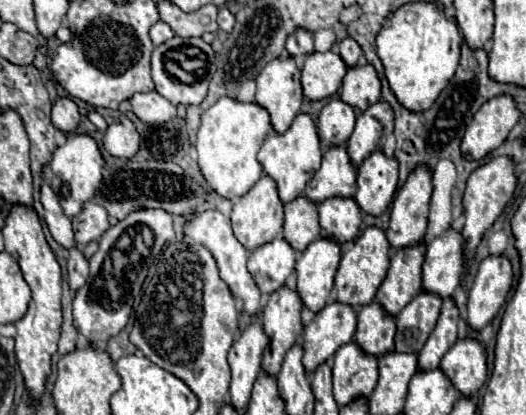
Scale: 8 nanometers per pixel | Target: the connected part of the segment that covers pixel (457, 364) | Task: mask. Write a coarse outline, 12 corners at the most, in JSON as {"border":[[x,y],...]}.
{"border":[[461,340],[443,356],[443,374],[473,396],[487,378],[485,350]]}

